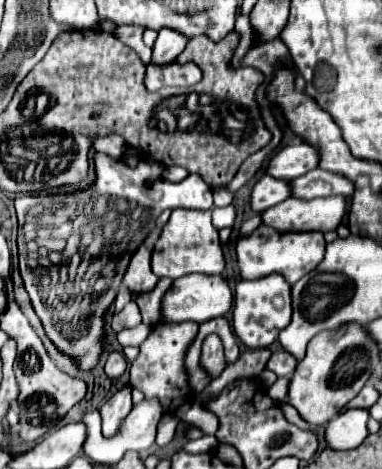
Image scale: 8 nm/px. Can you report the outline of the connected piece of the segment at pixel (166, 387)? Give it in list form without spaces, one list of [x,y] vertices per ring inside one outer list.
[[[180,322],[180,324],[158,324],[152,328],[150,336],[140,344],[140,354],[136,362],[130,366],[130,384],[144,394],[144,398],[158,398],[164,412],[174,414],[180,406],[190,402],[188,388],[188,372],[184,368],[184,356],[188,352],[188,344],[196,338],[198,332],[196,322]]]

